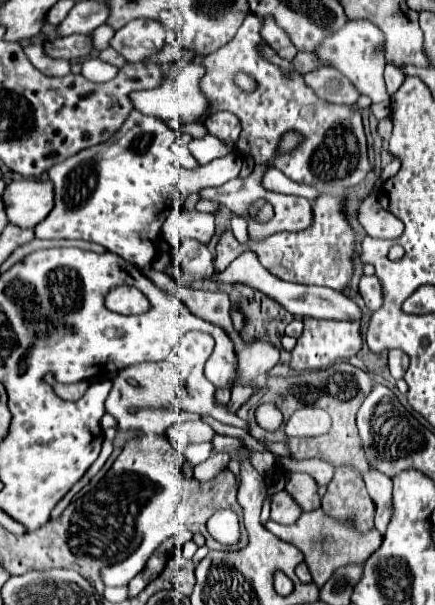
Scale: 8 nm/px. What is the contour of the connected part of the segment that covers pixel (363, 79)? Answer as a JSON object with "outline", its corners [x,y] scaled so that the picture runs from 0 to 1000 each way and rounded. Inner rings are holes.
{"outline":[[[795,31],[791,45],[777,48],[772,55],[754,58],[717,88],[726,94],[726,101],[736,104],[736,111],[763,111],[777,114],[814,144],[828,157],[841,157],[855,164],[855,170],[874,170],[874,167],[892,167],[897,157],[887,154],[887,140],[883,140],[883,55],[855,41],[846,31]]]}

